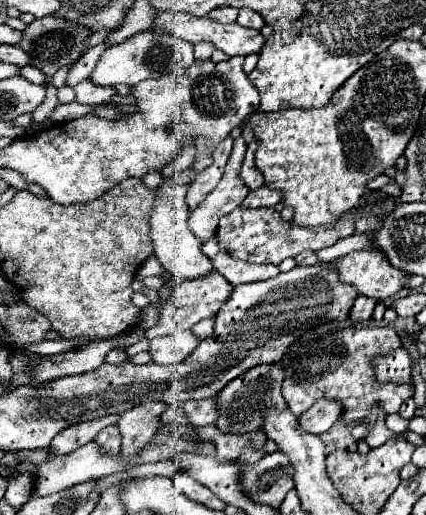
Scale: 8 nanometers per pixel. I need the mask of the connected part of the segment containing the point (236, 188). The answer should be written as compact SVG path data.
M238 138L234 142L230 162L228 162L228 166L224 170L224 176L220 178L218 186L190 212L188 228L192 230L192 234L200 242L210 240L216 234L218 220L224 214L238 208L248 194L246 188L242 186L242 180L238 180L238 172L242 168L244 152L246 152L246 144L244 144L242 138Z

